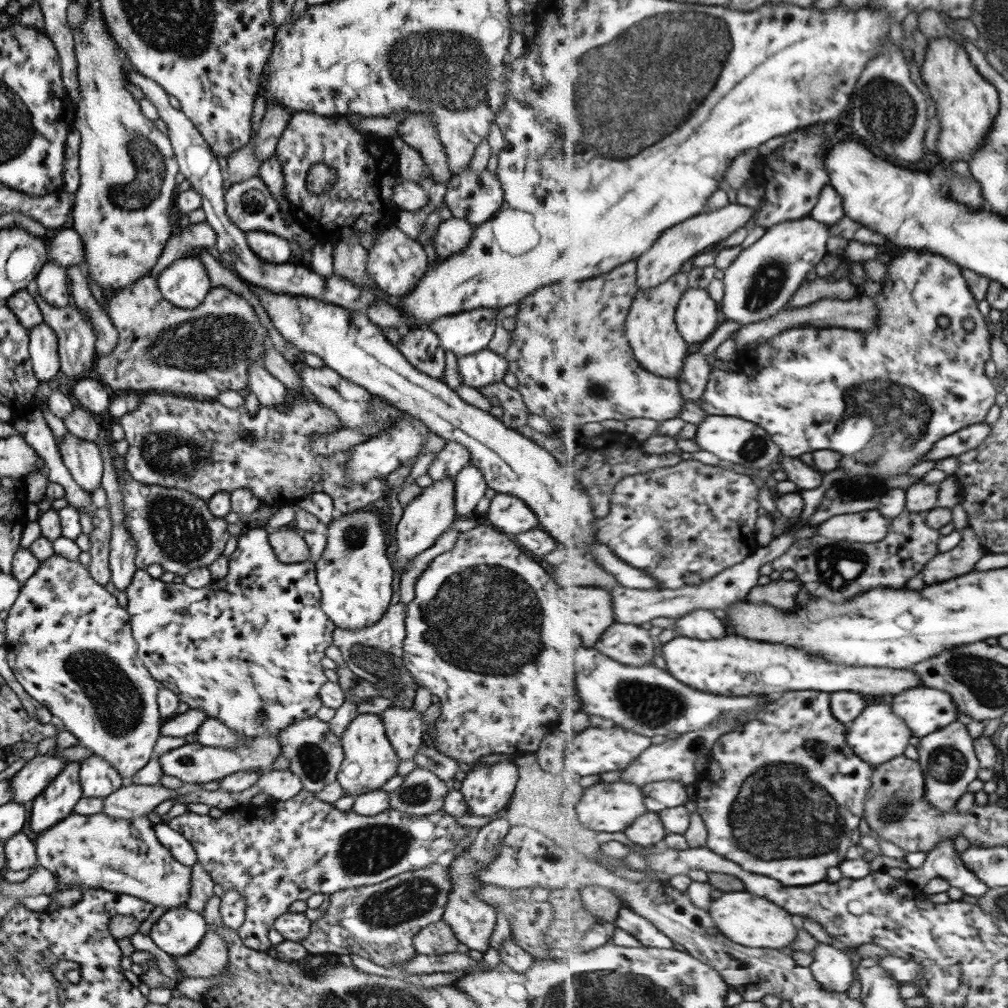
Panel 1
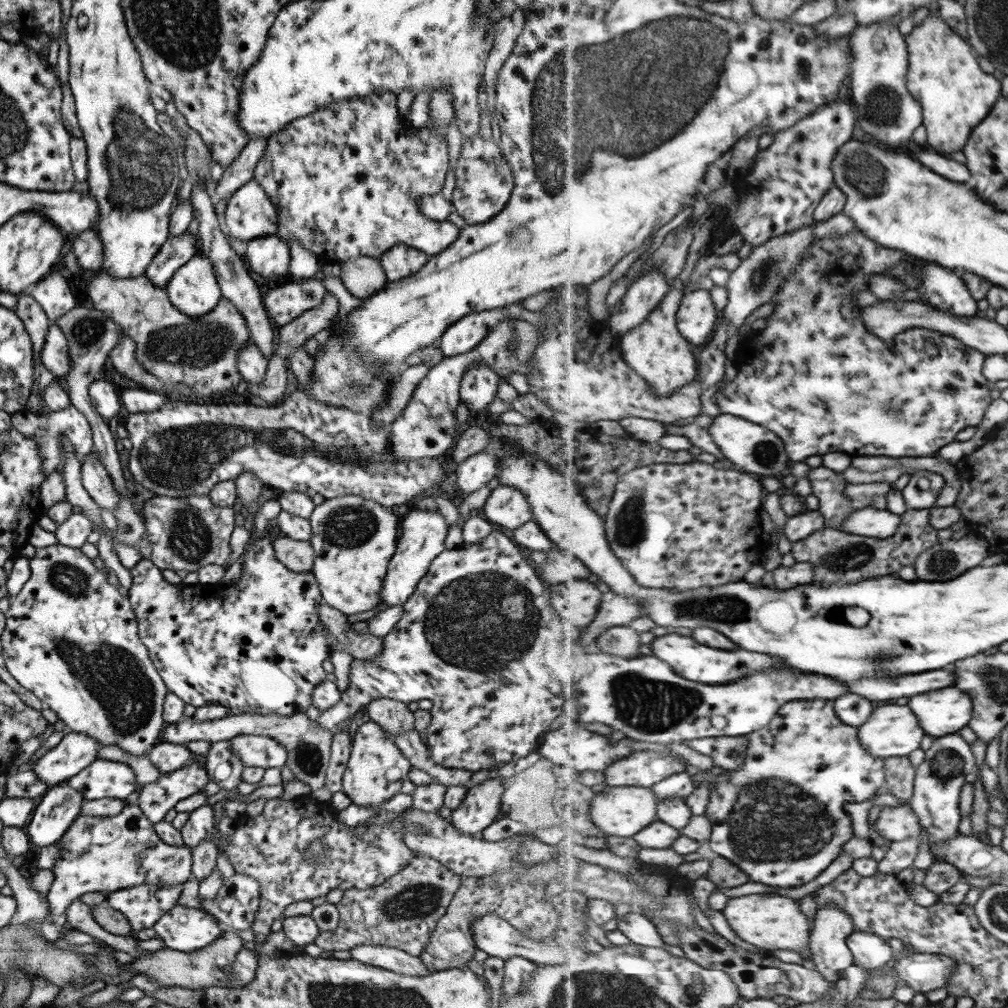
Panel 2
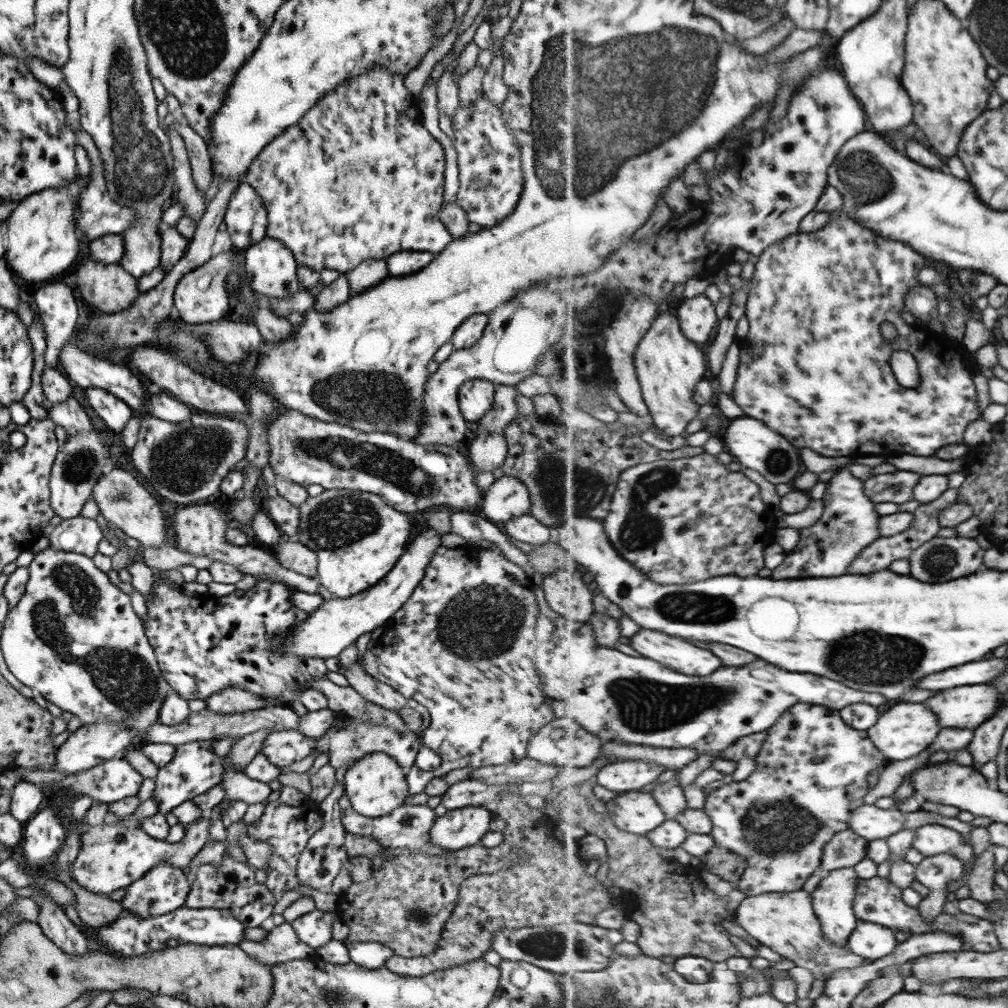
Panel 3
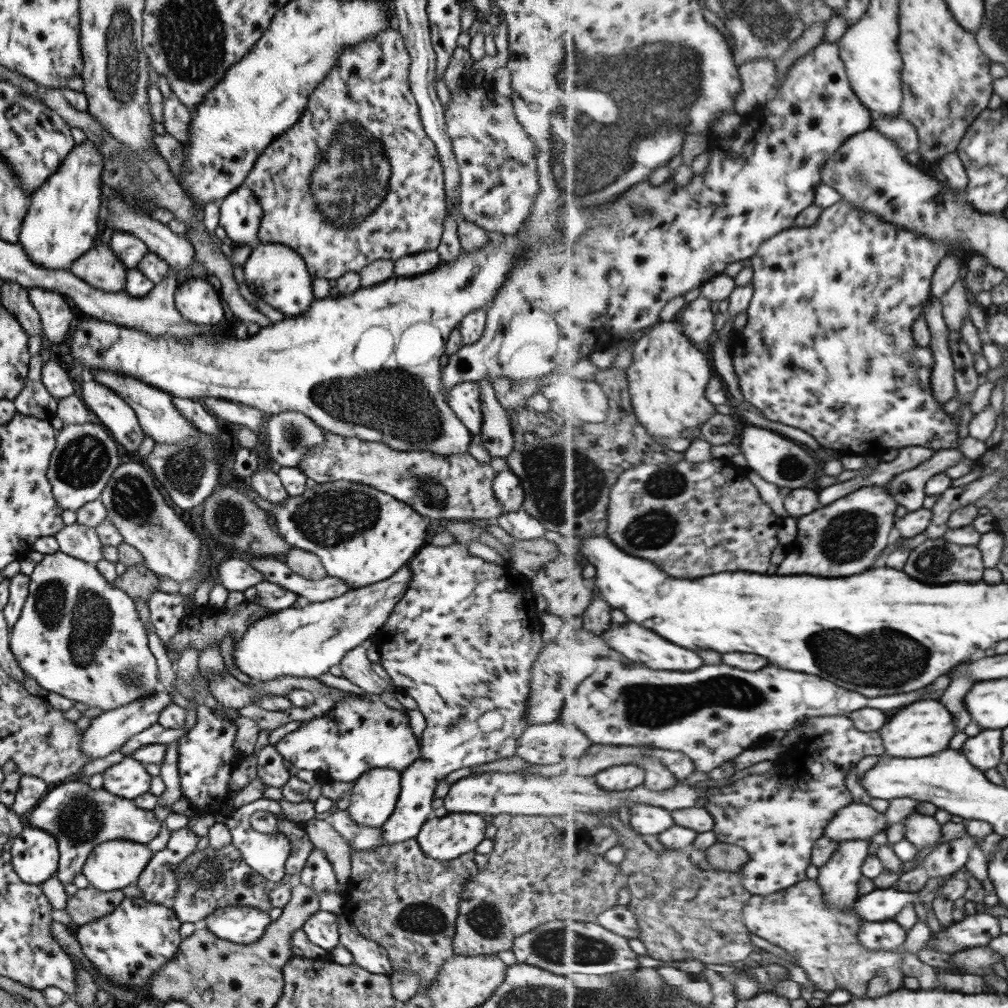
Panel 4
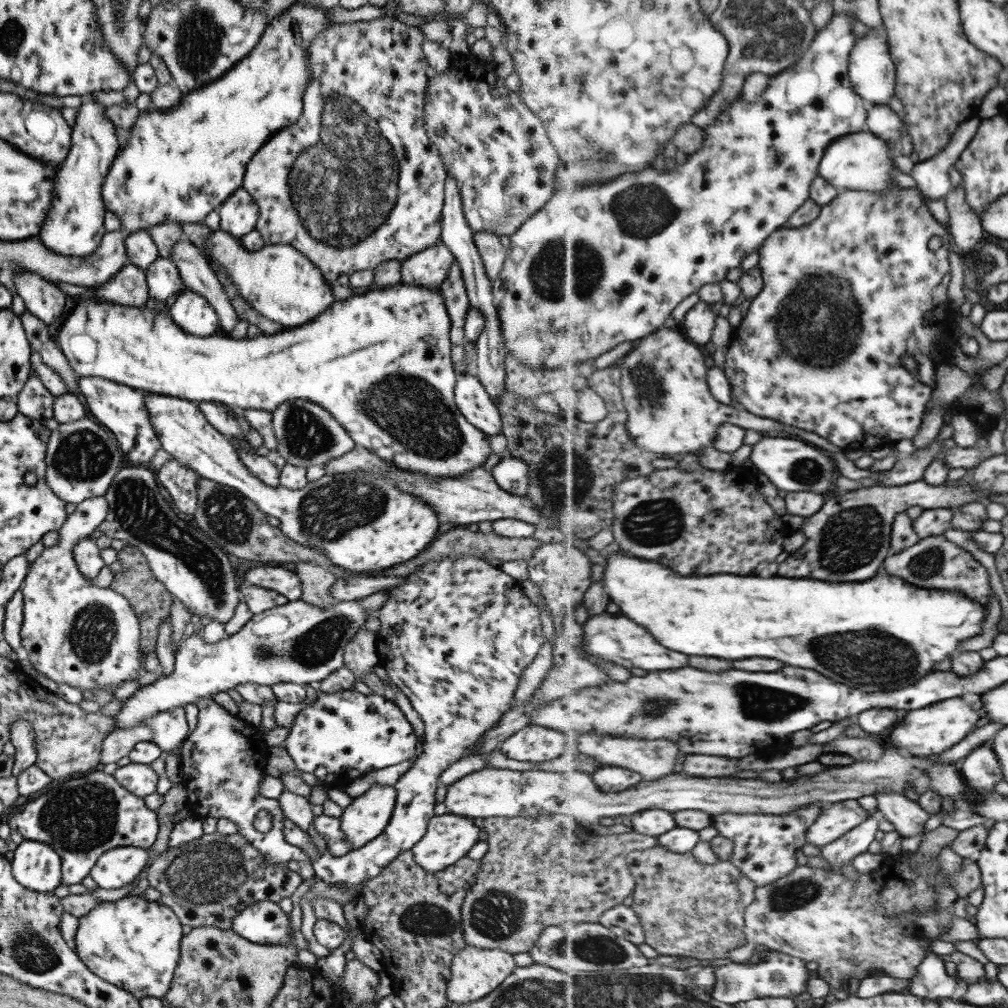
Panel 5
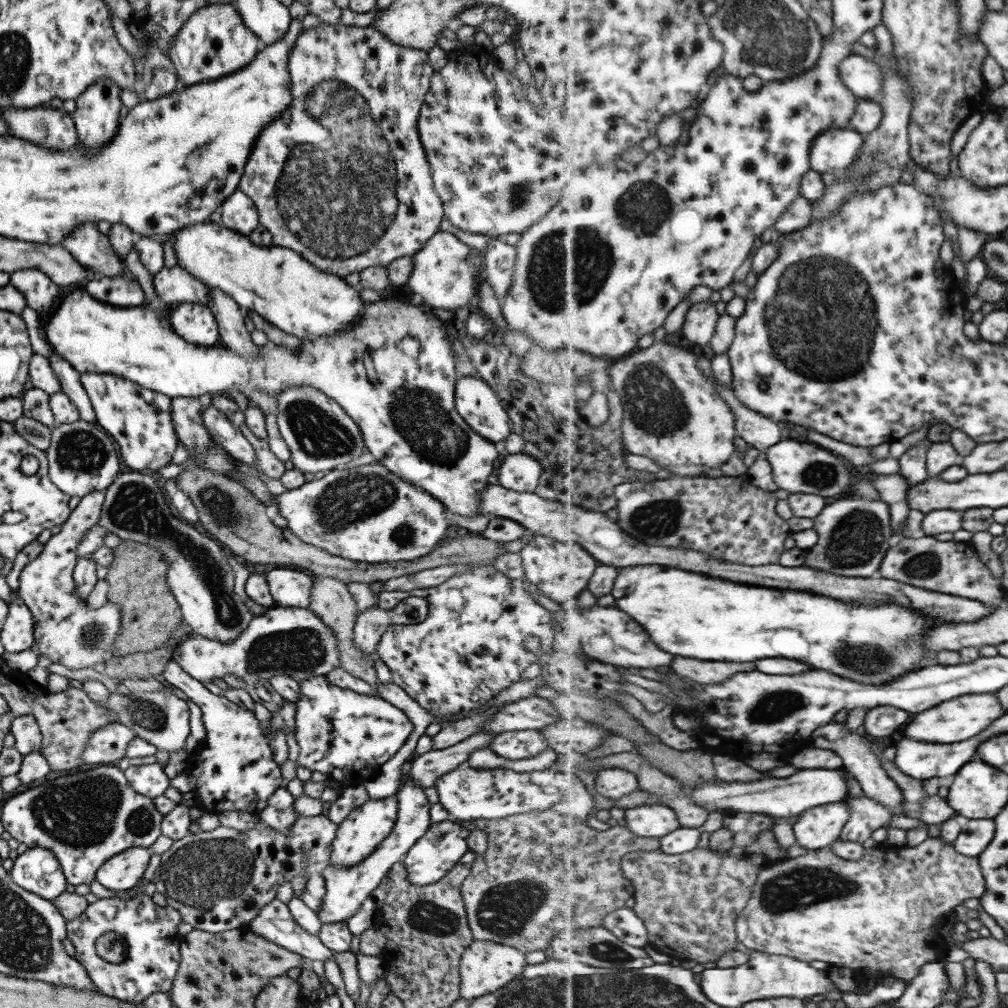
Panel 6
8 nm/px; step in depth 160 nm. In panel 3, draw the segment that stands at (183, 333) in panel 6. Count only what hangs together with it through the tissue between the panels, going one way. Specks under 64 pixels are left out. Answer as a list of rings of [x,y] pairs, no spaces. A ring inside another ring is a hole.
[[[263,237],[259,242],[245,249],[242,278],[249,283],[249,287],[256,295],[284,299],[293,296],[295,292],[302,288],[297,280],[297,267],[295,257],[282,242]],[[231,250],[209,257],[209,260],[206,260],[201,266],[186,272],[174,286],[172,312],[182,322],[189,324],[207,323],[223,318],[224,312],[229,308],[228,293],[224,284],[227,273],[237,270],[236,264],[233,250]]]

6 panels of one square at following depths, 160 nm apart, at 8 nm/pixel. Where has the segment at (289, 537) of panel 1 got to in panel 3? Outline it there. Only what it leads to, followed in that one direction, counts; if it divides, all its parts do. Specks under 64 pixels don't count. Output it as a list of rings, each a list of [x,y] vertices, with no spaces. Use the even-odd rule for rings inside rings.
[[[281,539],[271,551],[279,566],[305,577],[316,577],[316,554],[299,541]]]

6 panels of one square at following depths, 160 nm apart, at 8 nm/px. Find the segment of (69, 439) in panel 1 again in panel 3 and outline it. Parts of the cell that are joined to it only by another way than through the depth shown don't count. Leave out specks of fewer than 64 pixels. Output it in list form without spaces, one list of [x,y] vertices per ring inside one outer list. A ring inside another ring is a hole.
[[[113,468],[103,473],[93,485],[90,497],[95,501],[101,516],[113,524],[118,533],[137,541],[142,549],[165,544],[169,530],[165,527],[167,524],[165,514],[159,509],[159,498],[149,493],[127,471]]]

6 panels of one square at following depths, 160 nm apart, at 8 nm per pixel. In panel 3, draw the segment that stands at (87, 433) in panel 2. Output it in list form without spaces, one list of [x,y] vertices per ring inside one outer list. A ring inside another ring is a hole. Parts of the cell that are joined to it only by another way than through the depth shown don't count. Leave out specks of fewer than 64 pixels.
[[[73,397],[63,402],[52,405],[48,418],[54,426],[61,426],[66,436],[72,434],[87,434],[93,429],[89,416],[83,411],[83,407]]]

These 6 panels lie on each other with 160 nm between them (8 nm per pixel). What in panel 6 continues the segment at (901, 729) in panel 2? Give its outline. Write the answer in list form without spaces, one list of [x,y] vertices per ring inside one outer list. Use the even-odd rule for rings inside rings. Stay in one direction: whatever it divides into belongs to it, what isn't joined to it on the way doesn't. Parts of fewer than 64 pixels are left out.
[[[965,694],[961,698],[953,698],[951,702],[943,702],[941,706],[935,706],[927,714],[917,714],[913,718],[913,724],[907,726],[905,734],[907,738],[923,740],[923,742],[935,742],[935,744],[953,744],[953,742],[963,742],[985,728],[989,728],[997,718],[1005,714],[999,698],[995,694]]]

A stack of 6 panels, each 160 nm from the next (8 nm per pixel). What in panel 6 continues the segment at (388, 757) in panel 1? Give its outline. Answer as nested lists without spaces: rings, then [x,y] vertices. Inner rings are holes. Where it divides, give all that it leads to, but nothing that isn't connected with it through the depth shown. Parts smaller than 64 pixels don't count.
[[[395,795],[379,800],[368,798],[357,809],[351,810],[348,816],[337,825],[335,838],[331,842],[328,865],[343,868],[353,866],[375,852],[377,846],[381,844],[381,840],[392,831],[396,810]]]

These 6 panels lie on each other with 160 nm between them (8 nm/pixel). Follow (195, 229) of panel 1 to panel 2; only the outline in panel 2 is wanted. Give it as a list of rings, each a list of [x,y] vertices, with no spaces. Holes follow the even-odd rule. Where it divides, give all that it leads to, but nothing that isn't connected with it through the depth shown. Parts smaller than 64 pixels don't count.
[[[187,231],[181,236],[167,237],[147,265],[143,275],[153,286],[163,288],[177,268],[185,264],[193,255],[198,254],[198,243],[198,238]]]

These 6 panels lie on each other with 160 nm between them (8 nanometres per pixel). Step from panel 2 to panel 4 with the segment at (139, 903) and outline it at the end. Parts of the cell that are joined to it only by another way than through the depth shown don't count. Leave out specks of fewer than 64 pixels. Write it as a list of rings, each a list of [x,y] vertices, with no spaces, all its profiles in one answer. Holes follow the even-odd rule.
[[[189,824],[179,830],[170,832],[169,841],[167,842],[163,850],[155,852],[151,855],[149,862],[145,865],[145,868],[138,874],[136,880],[137,888],[140,890],[140,897],[147,902],[153,904],[168,905],[172,896],[177,890],[178,882],[174,868],[188,855],[193,853],[199,841],[193,829],[189,827]]]

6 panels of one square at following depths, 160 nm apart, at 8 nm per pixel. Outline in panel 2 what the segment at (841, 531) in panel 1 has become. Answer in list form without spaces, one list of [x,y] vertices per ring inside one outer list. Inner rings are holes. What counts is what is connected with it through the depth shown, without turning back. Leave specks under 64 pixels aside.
[[[869,506],[857,509],[844,522],[844,531],[849,534],[868,536],[869,538],[889,538],[895,536],[902,523],[902,515],[889,509],[879,510]]]

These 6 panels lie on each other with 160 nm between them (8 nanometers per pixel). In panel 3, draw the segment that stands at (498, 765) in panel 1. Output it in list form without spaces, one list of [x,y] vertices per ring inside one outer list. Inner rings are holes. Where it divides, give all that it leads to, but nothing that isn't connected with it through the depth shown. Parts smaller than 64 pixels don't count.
[[[482,806],[445,811],[431,825],[429,842],[446,853],[478,845],[480,838],[489,831],[488,824],[493,818],[493,809]]]

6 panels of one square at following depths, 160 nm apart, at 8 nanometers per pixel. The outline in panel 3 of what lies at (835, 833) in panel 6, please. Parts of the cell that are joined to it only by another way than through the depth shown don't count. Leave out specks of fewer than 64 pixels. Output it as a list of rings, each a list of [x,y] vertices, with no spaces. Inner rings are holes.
[[[863,805],[852,811],[850,828],[868,841],[887,839],[901,832],[907,824],[905,813],[885,810],[875,805]]]

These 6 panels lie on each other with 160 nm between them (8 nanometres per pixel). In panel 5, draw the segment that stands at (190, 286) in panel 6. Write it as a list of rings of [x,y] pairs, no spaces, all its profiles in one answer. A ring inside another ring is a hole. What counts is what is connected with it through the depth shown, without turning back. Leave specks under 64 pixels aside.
[[[157,257],[144,271],[148,298],[160,301],[171,301],[185,290],[173,261],[169,258]]]

